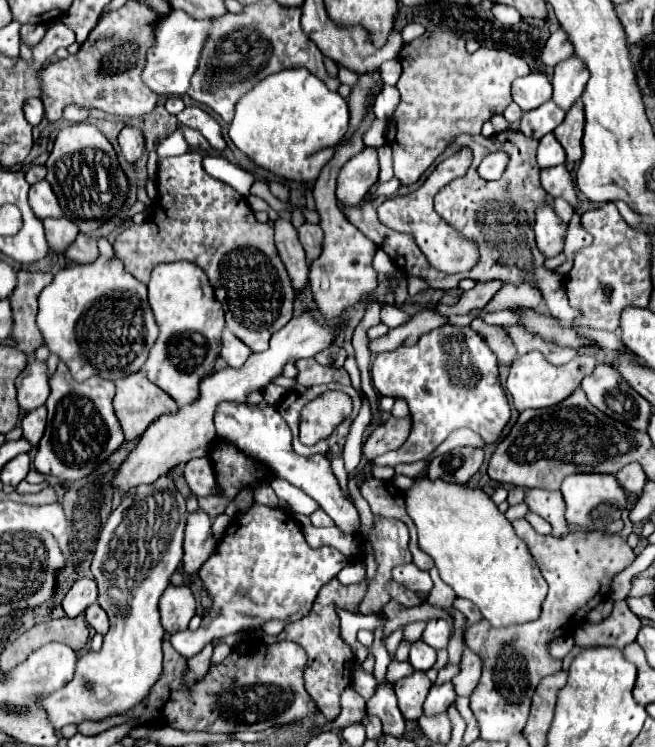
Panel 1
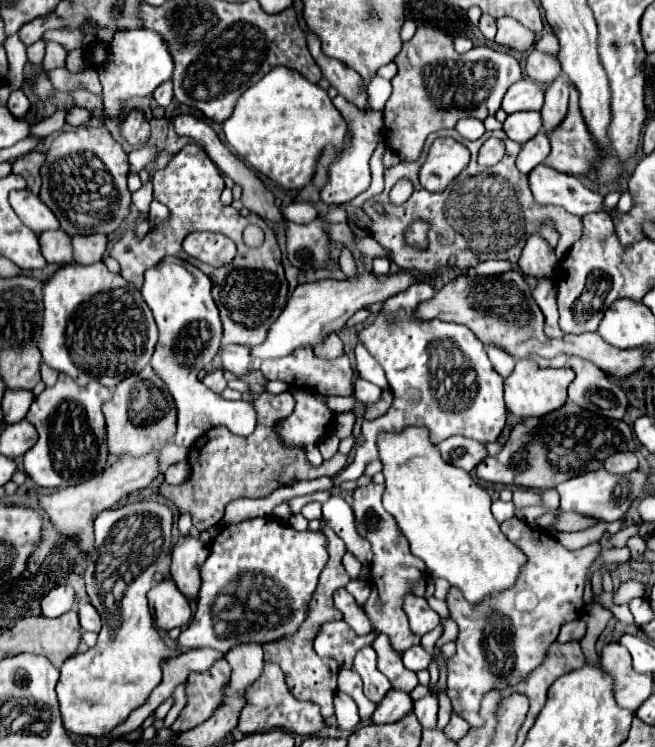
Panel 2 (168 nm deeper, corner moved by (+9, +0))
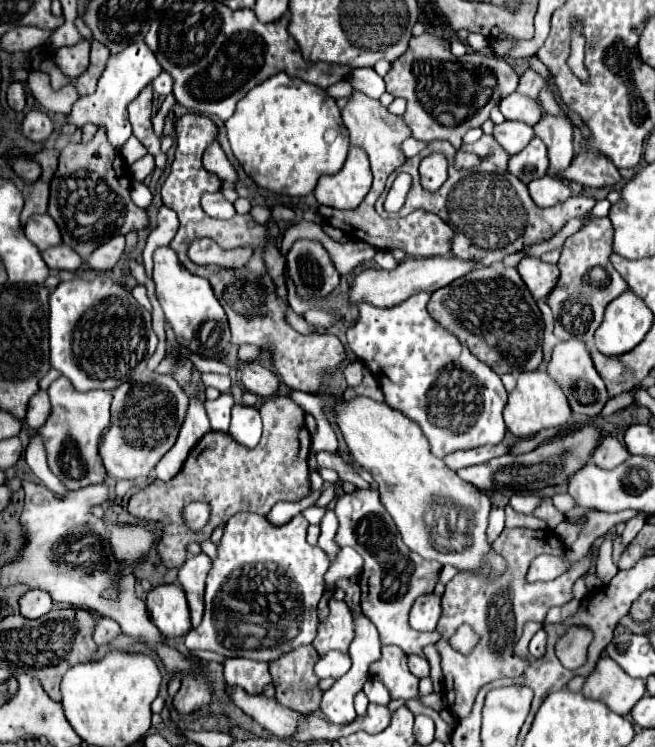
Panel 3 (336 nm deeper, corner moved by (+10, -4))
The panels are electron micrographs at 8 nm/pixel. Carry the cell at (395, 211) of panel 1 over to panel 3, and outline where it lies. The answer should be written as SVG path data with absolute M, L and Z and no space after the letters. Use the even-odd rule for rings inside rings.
M432 153L420 163L420 179L426 191L438 191L440 185L448 179L448 159L442 153Z

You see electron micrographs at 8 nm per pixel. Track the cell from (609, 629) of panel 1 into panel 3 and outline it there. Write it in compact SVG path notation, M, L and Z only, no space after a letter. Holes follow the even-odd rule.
M540 629L532 641L530 641L530 655L532 657L542 657L546 653L546 639L548 639L548 633L544 629Z

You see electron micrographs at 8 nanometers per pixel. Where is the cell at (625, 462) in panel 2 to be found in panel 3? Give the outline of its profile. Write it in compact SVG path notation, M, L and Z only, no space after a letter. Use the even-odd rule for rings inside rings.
M606 437L606 441L602 441L602 445L594 451L592 461L602 467L602 469L614 469L620 463L624 463L630 457L628 449L614 437Z

